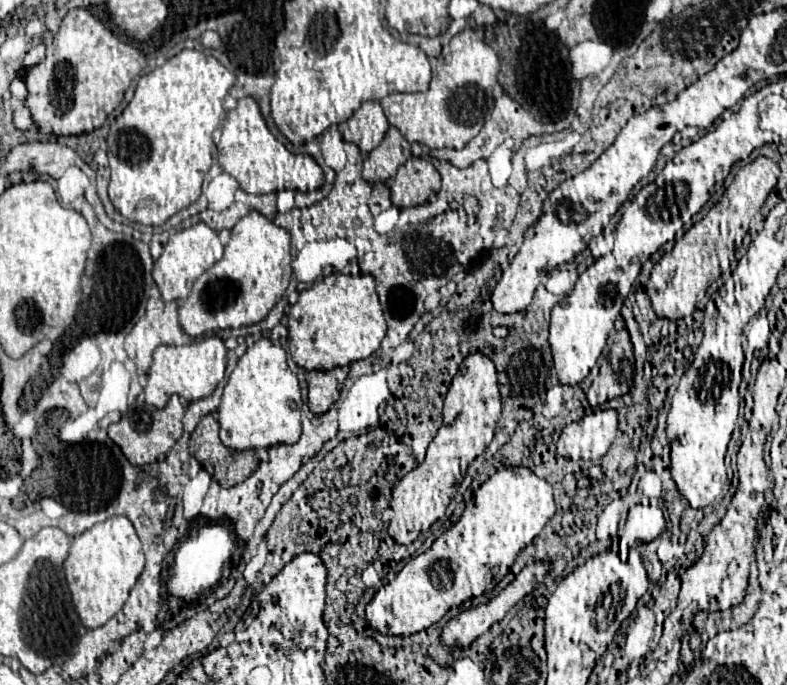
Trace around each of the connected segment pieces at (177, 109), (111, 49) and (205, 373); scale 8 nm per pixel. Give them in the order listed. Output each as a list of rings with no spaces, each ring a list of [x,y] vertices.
[[[182,50],[180,54],[166,60],[164,66],[138,80],[134,98],[126,110],[110,124],[106,138],[112,170],[108,194],[116,212],[120,212],[130,222],[156,228],[198,200],[202,180],[212,166],[212,134],[220,124],[220,116],[224,114],[224,96],[234,84],[236,76],[232,72],[228,72],[214,56],[198,50]]]
[[[74,8],[64,16],[52,44],[46,46],[46,58],[30,70],[26,78],[28,96],[24,106],[30,110],[34,124],[44,134],[88,134],[98,130],[118,108],[142,68],[146,68],[146,58],[138,48],[118,40],[88,10]]]
[[[218,336],[204,338],[204,340],[188,344],[188,346],[158,346],[154,352],[154,362],[148,372],[148,382],[144,388],[146,404],[162,408],[162,406],[166,406],[166,402],[172,394],[178,394],[178,396],[186,398],[188,402],[208,398],[224,378],[226,354],[228,354],[228,350]]]

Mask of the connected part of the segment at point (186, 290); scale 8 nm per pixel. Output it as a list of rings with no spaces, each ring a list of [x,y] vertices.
[[[200,222],[188,230],[176,232],[170,238],[170,242],[164,246],[164,252],[154,262],[154,270],[152,270],[152,276],[162,294],[162,300],[164,302],[184,300],[190,294],[194,282],[216,262],[214,250],[222,250],[222,244],[218,240],[218,234],[214,230],[210,230],[204,222]]]

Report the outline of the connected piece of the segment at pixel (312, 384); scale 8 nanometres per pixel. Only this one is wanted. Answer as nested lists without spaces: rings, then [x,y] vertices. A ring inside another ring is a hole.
[[[334,368],[328,372],[308,372],[308,406],[314,414],[328,412],[340,396],[346,372]]]

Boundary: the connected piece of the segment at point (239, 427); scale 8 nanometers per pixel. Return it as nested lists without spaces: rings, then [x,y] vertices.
[[[262,338],[238,360],[234,372],[224,386],[222,402],[218,406],[220,440],[230,450],[260,450],[278,444],[296,444],[302,434],[300,424],[300,386],[298,378],[286,364],[282,346]]]

